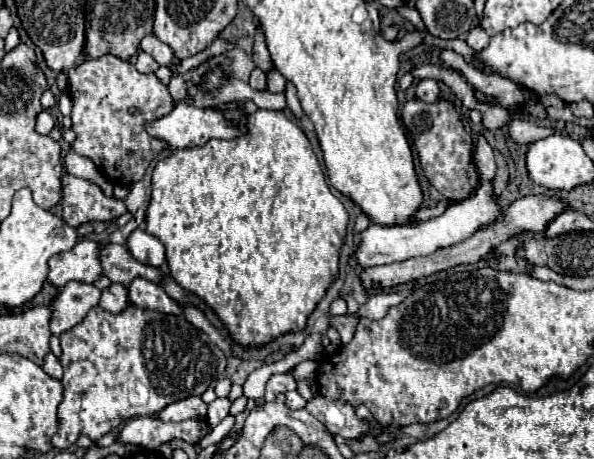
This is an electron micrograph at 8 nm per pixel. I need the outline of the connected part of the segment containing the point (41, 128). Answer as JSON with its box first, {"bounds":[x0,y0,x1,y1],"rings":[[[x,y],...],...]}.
{"bounds":[37,110,55,134],"rings":[[[43,110],[39,116],[37,116],[37,132],[39,134],[49,134],[51,130],[55,128],[55,120],[51,118],[51,114],[47,110]]]}

